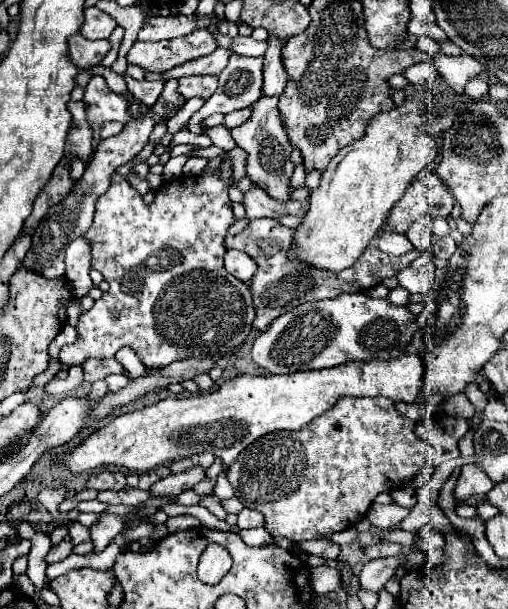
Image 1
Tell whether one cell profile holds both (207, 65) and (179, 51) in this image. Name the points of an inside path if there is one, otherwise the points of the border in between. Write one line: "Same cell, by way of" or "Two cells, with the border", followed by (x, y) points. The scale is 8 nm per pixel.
Two cells, with the border (144, 70), (163, 73), (173, 69), (176, 65), (183, 65), (184, 63), (204, 57), (204, 55), (210, 55), (217, 48)

